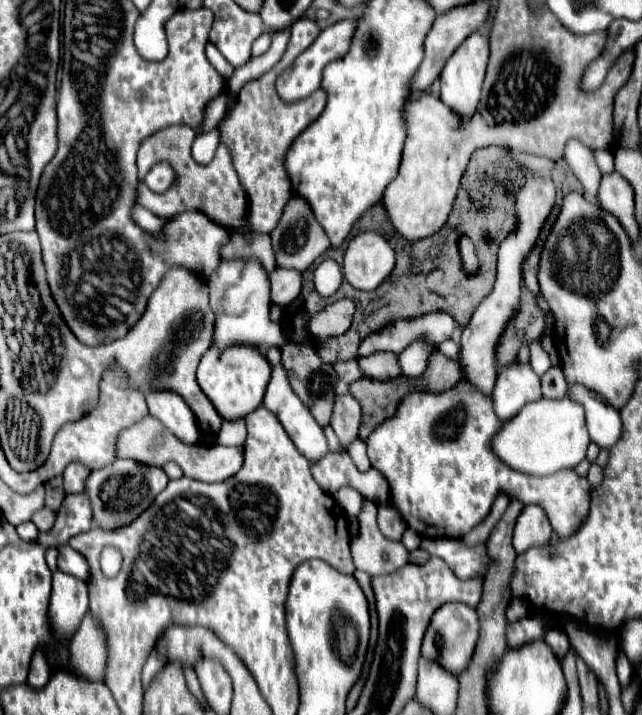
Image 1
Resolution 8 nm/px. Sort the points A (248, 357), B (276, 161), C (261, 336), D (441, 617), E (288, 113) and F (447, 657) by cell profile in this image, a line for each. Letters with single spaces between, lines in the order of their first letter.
A
B E
C
D F

